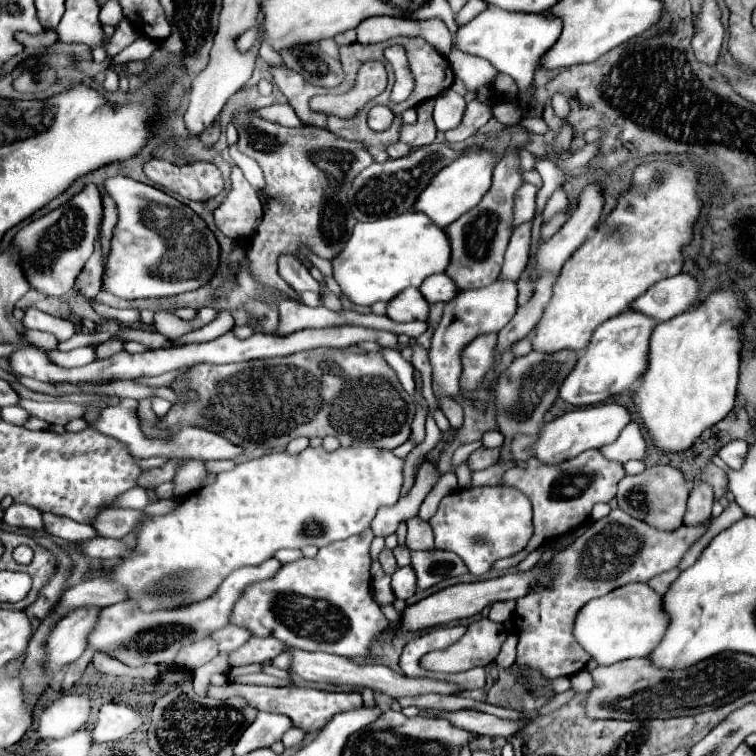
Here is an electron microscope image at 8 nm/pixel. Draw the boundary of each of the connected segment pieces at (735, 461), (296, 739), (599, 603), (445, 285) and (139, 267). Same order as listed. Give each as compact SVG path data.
M729 441L723 445L717 453L731 469L741 469L745 455L747 455L747 443L745 441Z
M291 727L285 735L283 735L283 745L285 747L293 747L293 745L299 745L305 737L305 731L299 729L299 727Z
M647 583L623 585L605 597L589 601L577 615L573 635L597 665L613 665L633 657L647 657L663 639L669 627L669 615L663 609L663 597Z
M437 275L437 277L429 277L429 281L425 281L425 285L421 285L421 293L429 303L437 303L437 301L451 301L459 289L453 281L449 281L447 275Z
M115 175L105 181L105 191L115 199L119 221L113 229L111 251L103 273L103 289L121 299L171 297L205 285L219 265L219 245L205 221L171 195Z

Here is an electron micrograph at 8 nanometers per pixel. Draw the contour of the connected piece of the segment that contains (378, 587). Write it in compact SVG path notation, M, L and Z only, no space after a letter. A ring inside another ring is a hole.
M387 575L383 579L379 579L379 581L372 581L371 592L373 599L377 601L377 605L389 605L389 603L395 601L393 591L389 587L389 577Z

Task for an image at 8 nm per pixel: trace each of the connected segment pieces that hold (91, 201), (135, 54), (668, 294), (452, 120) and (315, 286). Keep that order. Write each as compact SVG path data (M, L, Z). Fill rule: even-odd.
M87 183L73 199L55 211L31 221L25 225L13 239L13 243L21 249L21 267L33 289L43 295L65 295L71 291L77 275L85 267L87 259L93 253L93 243L97 237L97 227L103 219L101 193L95 185Z
M140 36L129 47L121 51L111 63L113 65L119 65L125 64L125 61L130 60L145 60L151 56L156 48L157 44L154 41Z
M679 273L657 281L647 293L633 301L633 309L655 317L657 321L669 321L671 317L685 313L697 303L701 283L691 273Z
M447 89L439 97L435 97L435 125L439 131L449 131L461 123L463 111L465 111L465 99L457 95L453 89Z
M281 257L279 261L279 273L281 277L297 291L313 291L317 295L321 295L321 287L319 283L311 277L311 273L301 265L301 261L297 261L295 257Z

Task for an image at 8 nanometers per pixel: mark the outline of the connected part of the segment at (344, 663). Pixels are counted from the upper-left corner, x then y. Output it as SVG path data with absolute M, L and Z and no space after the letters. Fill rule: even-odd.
M287 649L293 655L291 671L301 675L307 681L323 681L323 683L349 683L349 685L359 685L359 687L371 687L375 691L387 693L395 699L399 697L419 697L427 693L439 693L439 695L461 695L463 687L457 683L447 683L447 681L437 681L429 677L405 677L393 673L385 665L357 665L349 661L347 657L337 657L329 653L305 653L301 649Z

